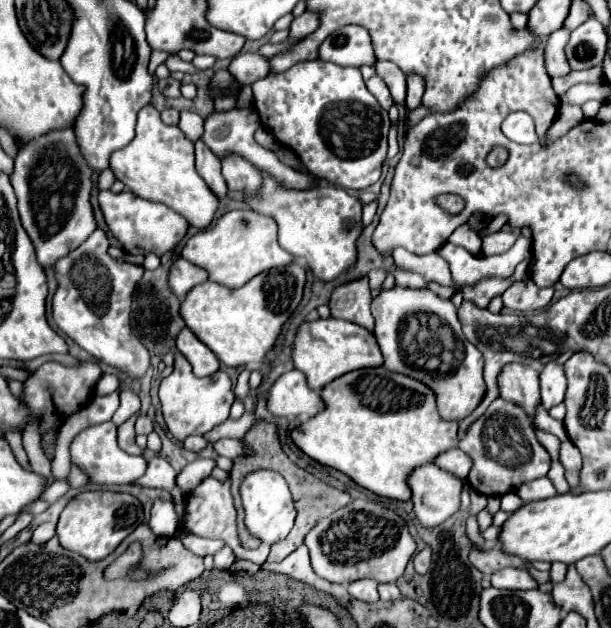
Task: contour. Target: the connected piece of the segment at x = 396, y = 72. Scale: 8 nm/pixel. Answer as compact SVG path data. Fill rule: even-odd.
M378 61L378 75L388 86L394 102L405 106L406 77L401 69L390 61Z

